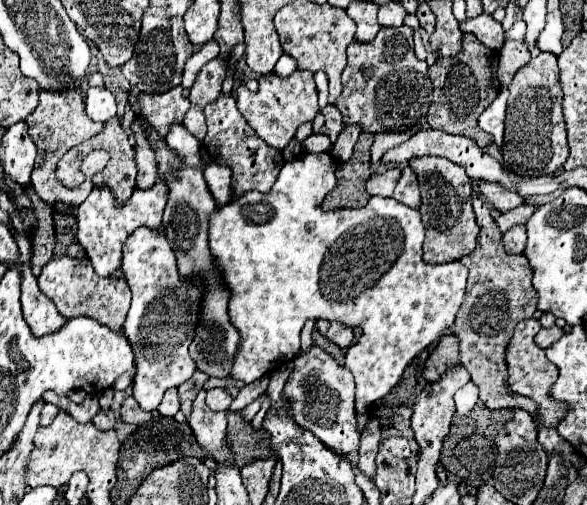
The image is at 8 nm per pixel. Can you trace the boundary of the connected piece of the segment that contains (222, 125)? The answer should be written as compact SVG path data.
M220 96L216 102L206 104L204 108L208 132L206 138L202 140L202 146L206 146L208 154L212 160L226 162L232 168L232 182L236 196L248 192L248 190L260 190L260 192L270 192L272 184L276 182L276 176L280 168L284 166L284 158L280 150L274 150L268 146L262 138L256 136L256 132L246 124L246 120L240 116L236 108L234 96Z

